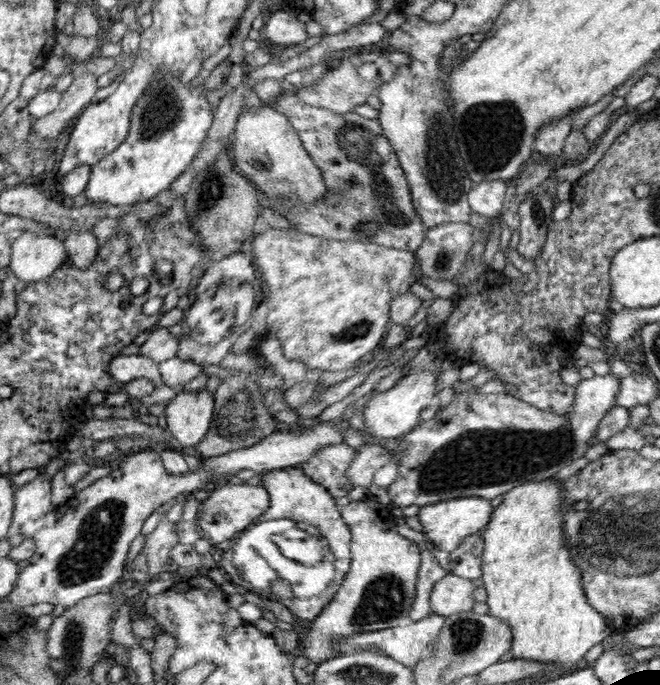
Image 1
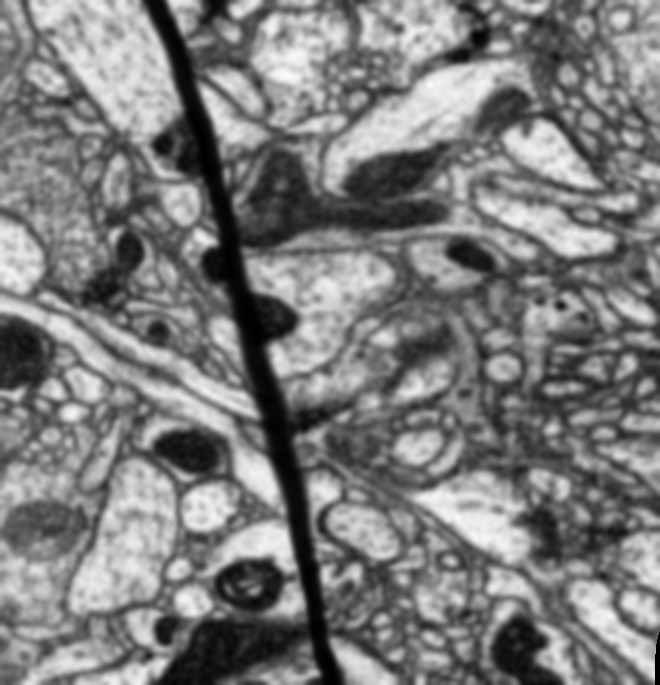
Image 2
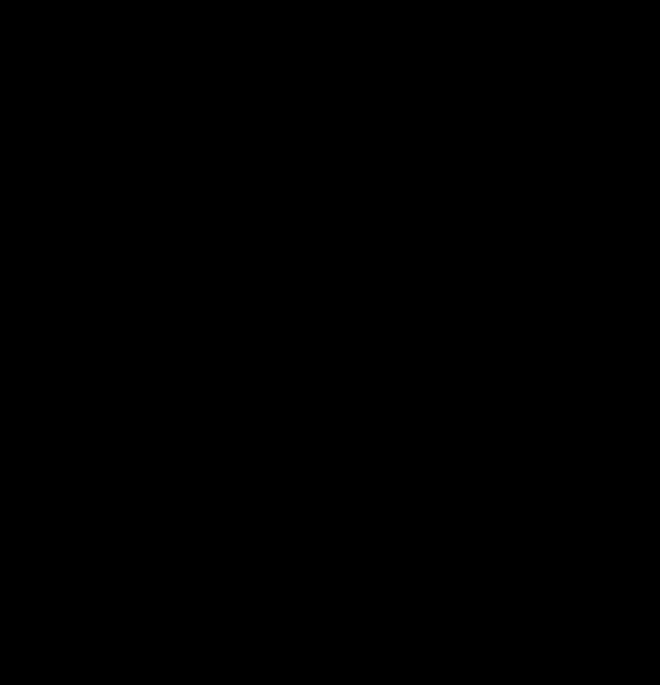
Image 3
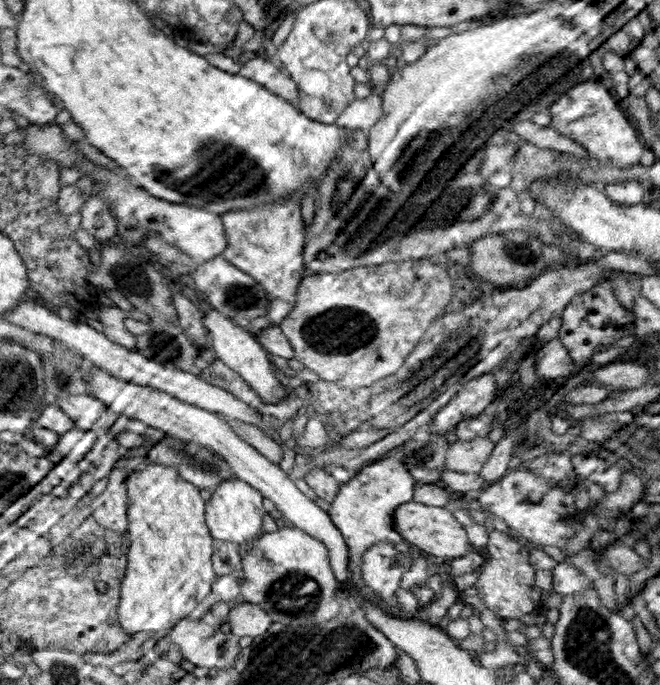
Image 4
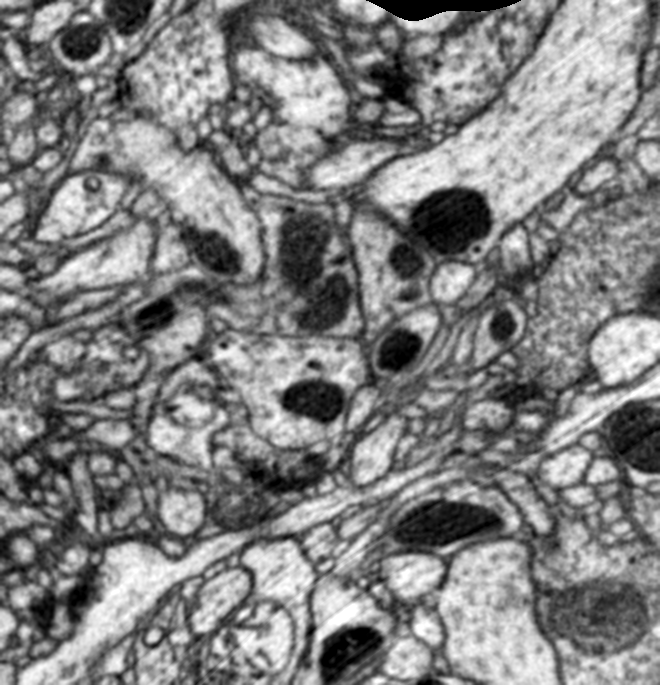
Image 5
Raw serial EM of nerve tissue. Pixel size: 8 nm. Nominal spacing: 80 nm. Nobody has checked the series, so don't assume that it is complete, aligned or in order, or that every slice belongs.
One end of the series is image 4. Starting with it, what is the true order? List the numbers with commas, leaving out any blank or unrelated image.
4, 2, 5, 1

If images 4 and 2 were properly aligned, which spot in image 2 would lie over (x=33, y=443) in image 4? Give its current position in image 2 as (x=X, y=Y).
(x=21, y=408)

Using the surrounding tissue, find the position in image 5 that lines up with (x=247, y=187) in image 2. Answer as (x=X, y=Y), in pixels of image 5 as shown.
(x=331, y=258)

